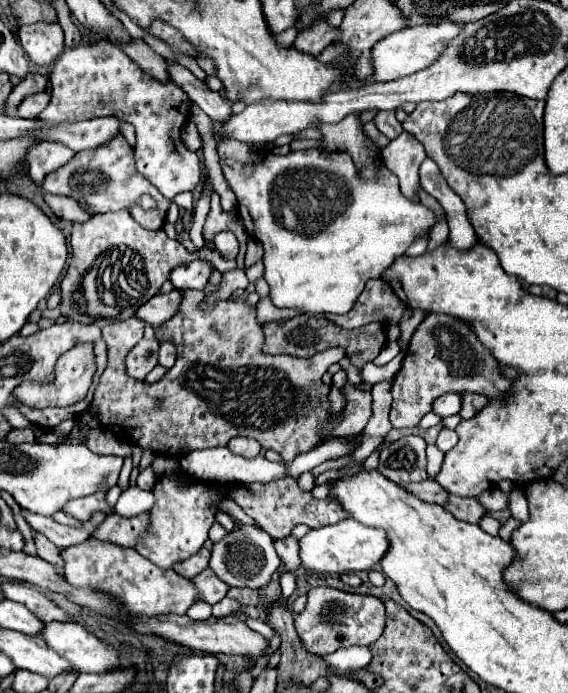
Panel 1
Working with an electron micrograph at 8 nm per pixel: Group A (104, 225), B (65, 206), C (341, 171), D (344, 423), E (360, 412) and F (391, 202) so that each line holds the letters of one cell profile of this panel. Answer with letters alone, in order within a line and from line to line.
A
B
C F
D E

